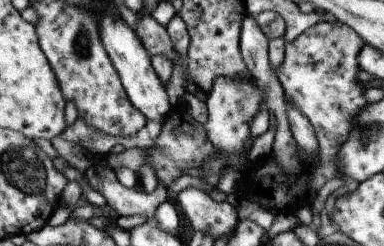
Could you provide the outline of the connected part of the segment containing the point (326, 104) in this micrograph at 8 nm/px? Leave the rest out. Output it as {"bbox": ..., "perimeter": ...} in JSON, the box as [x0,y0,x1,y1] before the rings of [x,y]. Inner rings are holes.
{"bbox":[277,20,366,204],"perimeter":[[[338,20],[316,22],[304,29],[294,41],[288,43],[282,63],[277,67],[278,77],[284,86],[284,97],[292,101],[310,122],[318,143],[317,164],[310,174],[310,185],[304,201],[311,204],[324,183],[338,173],[335,158],[340,145],[348,139],[352,129],[364,130],[365,126],[356,115],[366,107],[364,91],[358,85],[357,55],[363,41],[350,26]]]}

